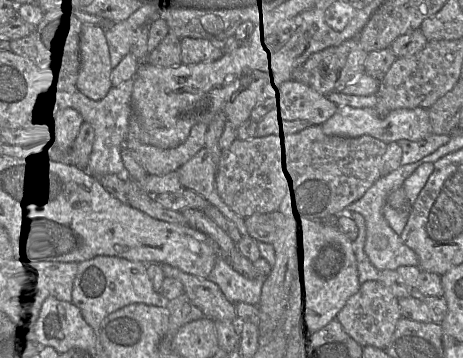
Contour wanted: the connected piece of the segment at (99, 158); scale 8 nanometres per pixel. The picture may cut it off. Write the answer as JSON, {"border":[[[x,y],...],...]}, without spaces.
{"border":[[[130,79],[117,87],[113,86],[100,101],[91,100],[79,91],[74,94],[56,94],[45,88],[45,96],[59,102],[66,110],[76,110],[83,121],[93,127],[95,137],[87,171],[95,178],[107,174],[128,178],[121,152],[128,137],[133,84],[134,79]]]}

